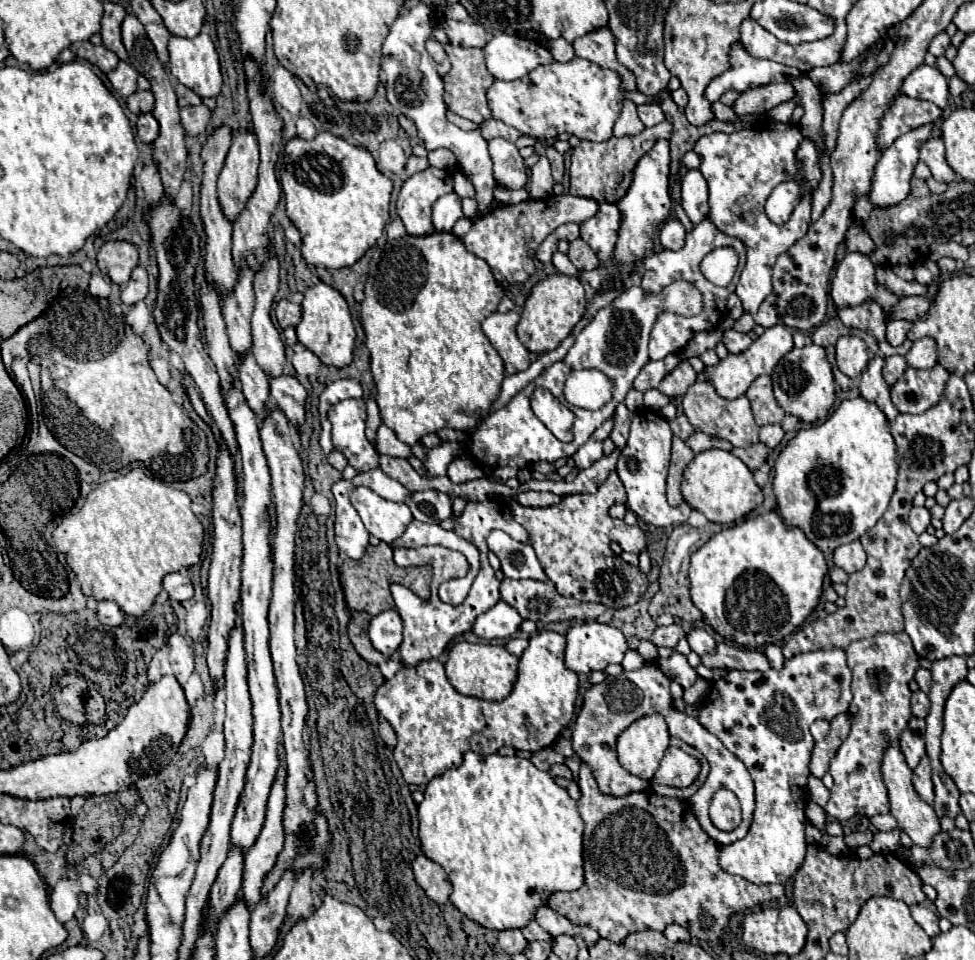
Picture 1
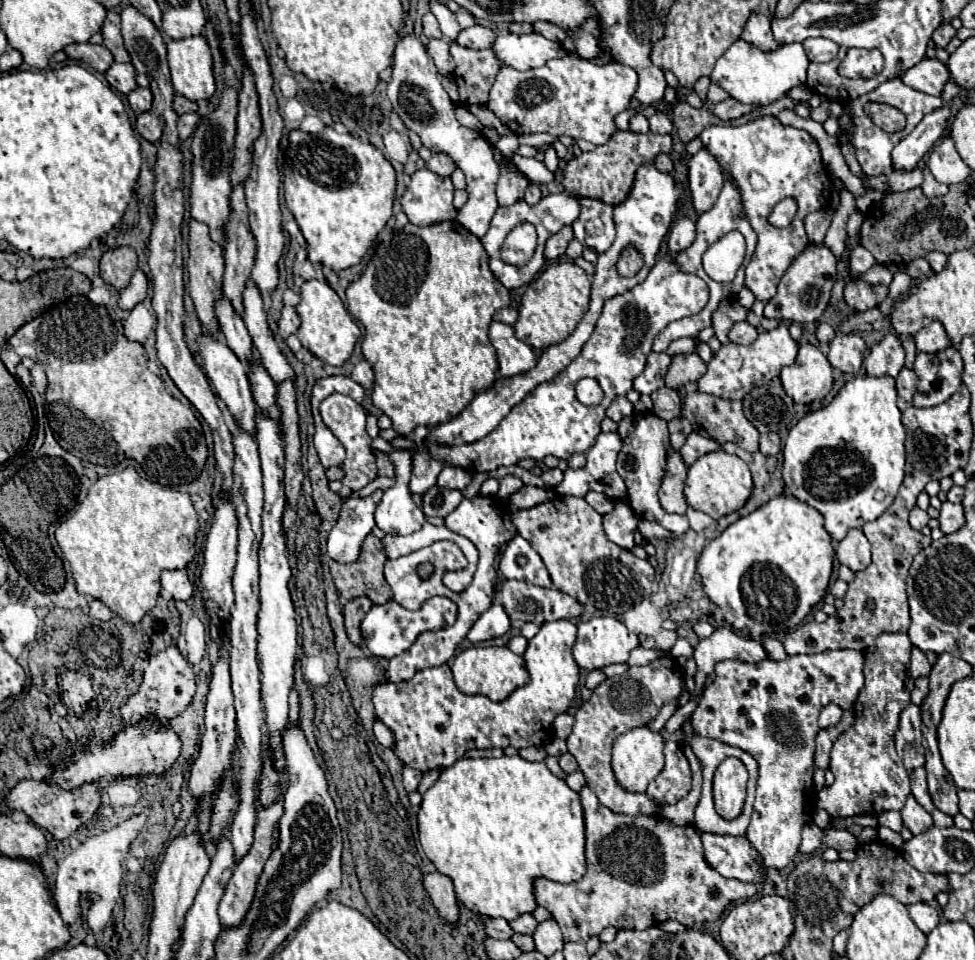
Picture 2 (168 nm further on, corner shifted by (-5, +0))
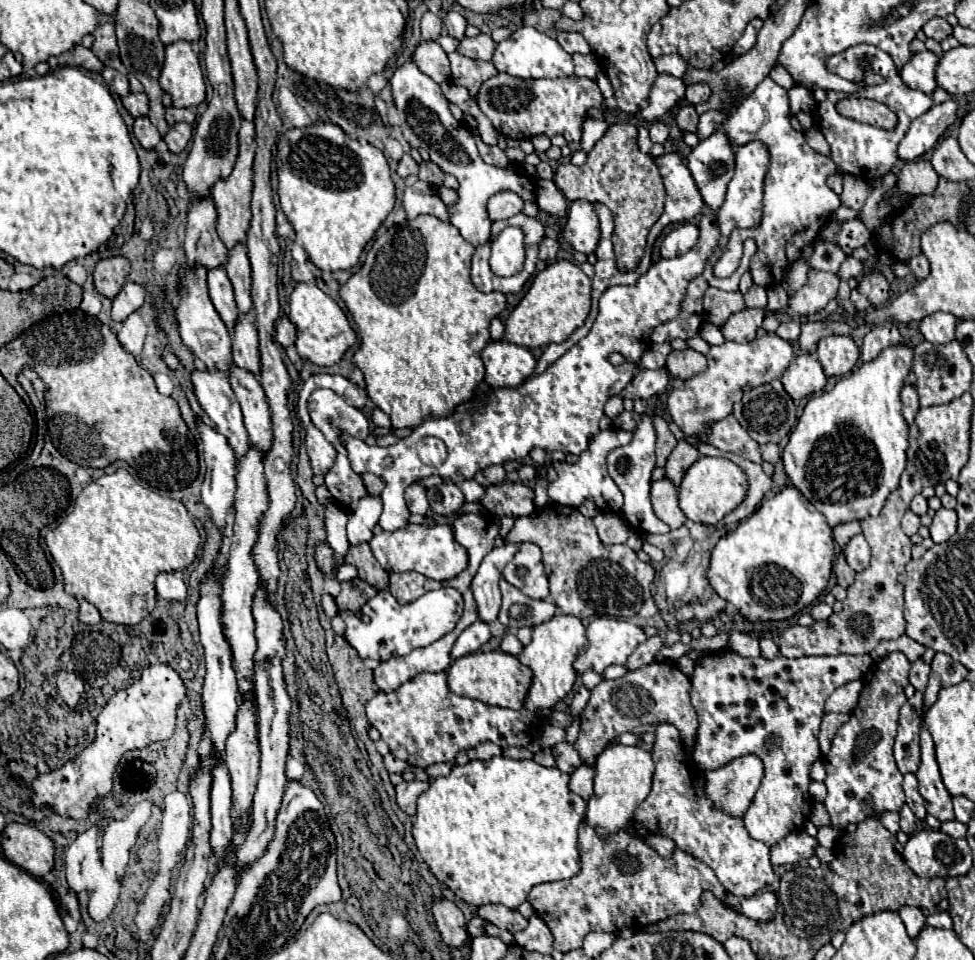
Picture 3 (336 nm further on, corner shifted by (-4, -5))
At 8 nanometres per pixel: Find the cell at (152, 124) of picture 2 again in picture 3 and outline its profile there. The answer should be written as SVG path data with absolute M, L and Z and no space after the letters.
M137 117L137 119L135 119L133 135L135 135L135 139L141 143L143 149L153 149L153 147L161 141L161 135L159 135L157 127L155 127L147 117Z

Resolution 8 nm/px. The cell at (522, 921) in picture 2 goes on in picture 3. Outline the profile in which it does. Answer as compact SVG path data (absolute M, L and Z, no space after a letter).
M479 907L479 915L511 933L519 933L527 927L527 919L519 911L509 911L507 907Z

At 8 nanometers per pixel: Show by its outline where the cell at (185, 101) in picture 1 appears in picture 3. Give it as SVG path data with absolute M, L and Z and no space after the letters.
M167 107L165 111L165 119L169 125L175 125L179 121L187 121L187 123L195 123L195 111L193 109L177 109L177 107Z

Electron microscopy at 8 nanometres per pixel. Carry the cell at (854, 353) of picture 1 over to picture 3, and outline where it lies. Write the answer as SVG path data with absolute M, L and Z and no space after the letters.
M831 335L821 339L817 347L817 359L821 361L825 373L843 377L851 373L859 359L859 349L851 337L845 335Z

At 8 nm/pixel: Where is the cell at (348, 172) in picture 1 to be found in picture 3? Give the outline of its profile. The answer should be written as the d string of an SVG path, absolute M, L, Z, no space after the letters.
M315 123L307 129L285 131L277 143L277 177L281 209L293 225L297 241L321 271L353 269L365 245L395 205L395 187L383 151L369 143L361 145L333 123Z

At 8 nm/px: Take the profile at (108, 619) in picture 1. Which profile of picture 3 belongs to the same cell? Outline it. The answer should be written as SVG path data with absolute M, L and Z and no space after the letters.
M81 601L79 603L79 621L83 621L83 623L99 623L101 615L99 615L95 605L91 605L89 601Z

